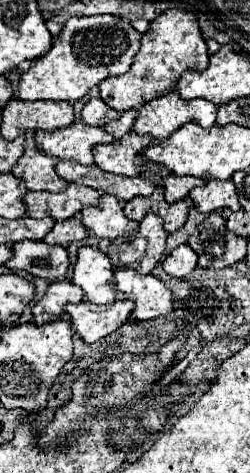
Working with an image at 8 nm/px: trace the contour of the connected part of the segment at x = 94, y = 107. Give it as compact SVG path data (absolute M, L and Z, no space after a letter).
M89 98L81 110L81 120L89 126L105 126L109 106L101 98Z

